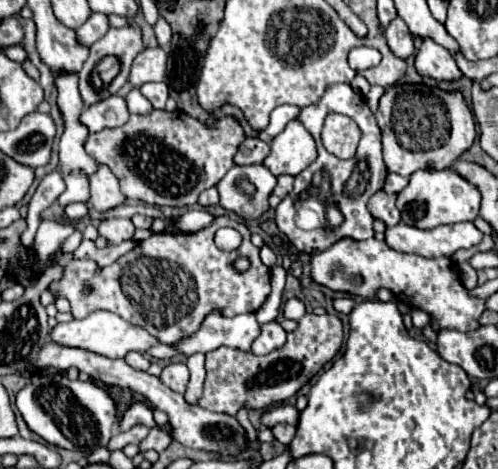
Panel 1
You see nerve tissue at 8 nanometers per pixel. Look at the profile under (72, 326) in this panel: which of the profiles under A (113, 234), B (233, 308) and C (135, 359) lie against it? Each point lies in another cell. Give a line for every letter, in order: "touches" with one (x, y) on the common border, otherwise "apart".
A: apart
B: touches (121, 318)
C: touches (135, 350)

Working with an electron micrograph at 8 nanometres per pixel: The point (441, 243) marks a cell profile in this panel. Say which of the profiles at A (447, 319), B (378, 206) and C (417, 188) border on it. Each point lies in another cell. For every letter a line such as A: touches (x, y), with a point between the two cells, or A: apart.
A: touches (411, 253)
B: touches (394, 224)
C: touches (434, 226)

